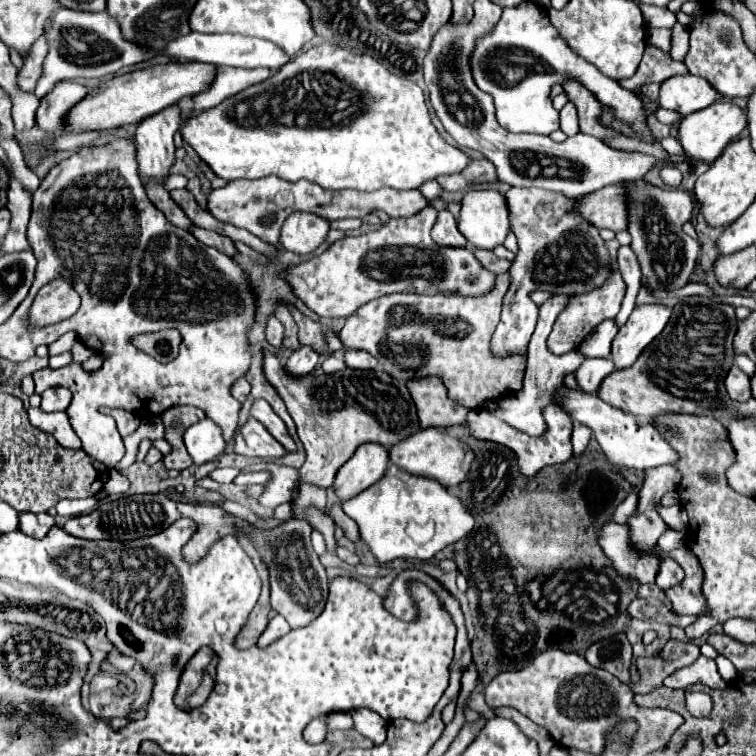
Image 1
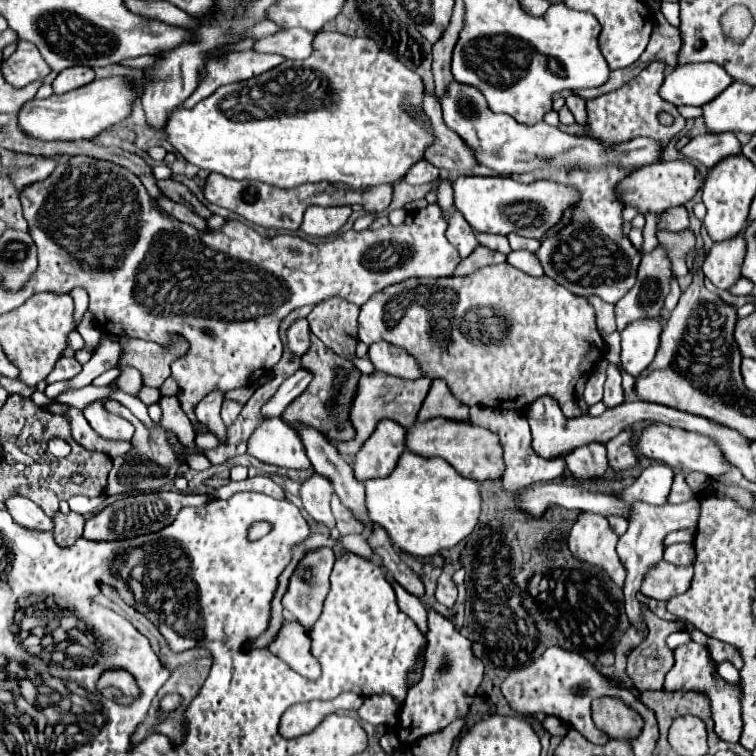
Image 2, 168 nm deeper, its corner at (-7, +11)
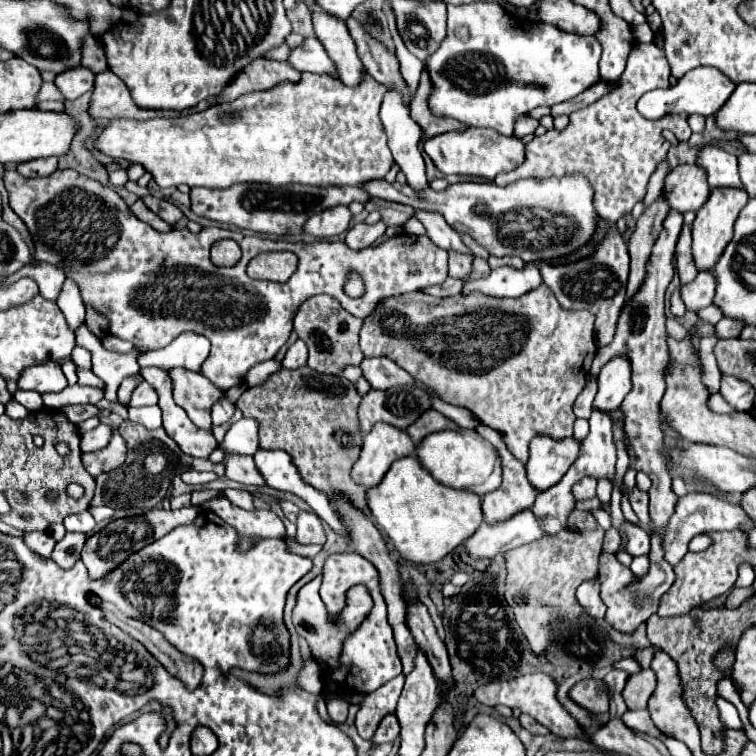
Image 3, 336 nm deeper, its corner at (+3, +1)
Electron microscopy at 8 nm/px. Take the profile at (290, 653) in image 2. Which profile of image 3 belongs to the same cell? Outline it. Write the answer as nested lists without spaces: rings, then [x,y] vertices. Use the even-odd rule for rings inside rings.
[[[305,660],[305,668],[299,676],[299,684],[303,690],[311,694],[319,694],[323,690],[323,680],[321,680],[321,670],[315,660]]]

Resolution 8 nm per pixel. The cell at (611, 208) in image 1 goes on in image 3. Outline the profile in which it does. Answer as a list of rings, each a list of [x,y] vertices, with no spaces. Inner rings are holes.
[[[681,164],[667,174],[665,192],[669,208],[677,212],[697,212],[709,198],[711,188],[705,182],[705,170],[697,164]]]

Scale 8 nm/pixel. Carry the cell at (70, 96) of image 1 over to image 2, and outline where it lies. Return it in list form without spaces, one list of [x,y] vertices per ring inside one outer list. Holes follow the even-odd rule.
[[[73,66],[73,68],[61,70],[51,86],[53,86],[55,94],[65,94],[65,92],[71,92],[75,88],[81,88],[81,86],[93,82],[93,78],[95,78],[95,74],[93,74],[91,68],[87,68],[87,66]]]

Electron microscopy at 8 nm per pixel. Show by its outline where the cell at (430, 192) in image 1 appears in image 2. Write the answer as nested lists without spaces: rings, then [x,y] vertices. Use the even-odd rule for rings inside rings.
[[[419,160],[405,176],[404,180],[407,180],[409,184],[425,184],[425,182],[433,182],[439,178],[439,170],[429,164],[427,160]]]

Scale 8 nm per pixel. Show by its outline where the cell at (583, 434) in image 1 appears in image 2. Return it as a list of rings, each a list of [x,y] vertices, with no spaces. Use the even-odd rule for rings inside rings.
[[[589,442],[585,446],[579,446],[565,456],[565,462],[573,476],[577,476],[579,480],[601,478],[607,470],[605,446],[601,442]]]

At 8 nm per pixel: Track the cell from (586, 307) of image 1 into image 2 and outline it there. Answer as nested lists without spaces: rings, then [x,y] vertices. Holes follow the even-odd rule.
[[[505,262],[487,266],[487,268],[483,268],[479,272],[473,272],[469,276],[463,276],[463,278],[459,278],[459,276],[451,276],[451,278],[409,278],[405,282],[387,286],[385,290],[377,292],[375,296],[371,296],[361,306],[357,338],[363,340],[365,344],[373,344],[373,342],[385,340],[385,342],[389,342],[393,346],[399,346],[399,348],[407,350],[411,356],[415,356],[419,368],[423,368],[423,372],[427,372],[429,378],[443,378],[447,382],[447,386],[451,388],[451,392],[467,406],[481,404],[481,406],[489,406],[489,408],[507,408],[507,410],[523,412],[537,396],[547,394],[547,396],[551,396],[551,398],[555,398],[559,402],[559,406],[561,406],[561,410],[563,410],[563,414],[567,418],[575,418],[575,416],[587,414],[589,406],[581,398],[583,386],[587,382],[587,376],[591,374],[593,364],[603,356],[603,338],[601,338],[601,334],[599,334],[599,330],[595,326],[595,310],[585,298],[579,298],[579,296],[571,294],[569,290],[557,284],[555,280],[551,280],[547,275],[536,278],[521,274],[515,268],[511,268],[511,264],[505,264]]]

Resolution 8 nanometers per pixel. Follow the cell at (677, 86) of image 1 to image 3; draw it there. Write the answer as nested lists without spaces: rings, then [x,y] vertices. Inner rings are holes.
[[[713,66],[693,68],[683,78],[679,78],[675,86],[669,86],[667,90],[653,90],[643,94],[637,108],[645,118],[661,118],[667,114],[677,114],[677,112],[711,116],[711,114],[717,114],[717,110],[729,100],[733,90],[735,90],[735,82],[731,82],[729,76],[721,74],[721,70]]]

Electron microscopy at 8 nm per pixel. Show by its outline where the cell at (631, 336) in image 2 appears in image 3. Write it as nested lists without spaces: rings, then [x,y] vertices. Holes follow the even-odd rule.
[[[613,358],[601,368],[601,374],[597,376],[597,394],[593,400],[593,410],[601,412],[615,412],[623,398],[631,390],[631,372],[629,372],[629,360],[627,358]]]

